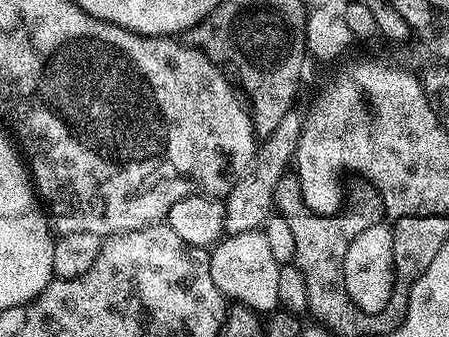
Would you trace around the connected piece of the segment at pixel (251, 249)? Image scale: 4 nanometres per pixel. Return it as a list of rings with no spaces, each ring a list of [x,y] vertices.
[[[264,230],[248,231],[238,235],[226,234],[209,251],[209,264],[211,265],[211,281],[215,281],[215,289],[225,296],[226,300],[242,307],[249,307],[258,313],[268,313],[278,310],[279,307],[279,273],[282,264],[275,261],[271,254],[271,244],[267,242]]]

